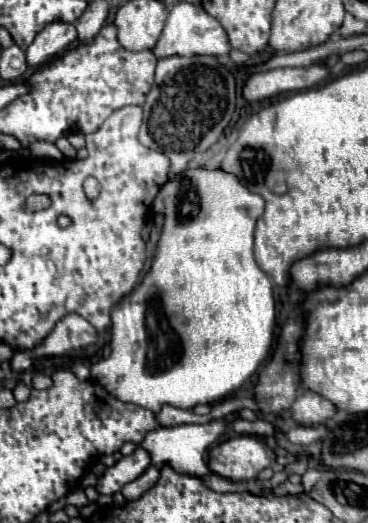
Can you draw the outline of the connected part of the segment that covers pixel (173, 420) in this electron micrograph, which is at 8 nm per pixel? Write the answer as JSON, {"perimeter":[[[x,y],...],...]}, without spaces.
{"perimeter":[[[164,405],[157,414],[161,426],[170,427],[181,424],[205,424],[211,420],[210,415],[196,415],[192,410],[184,410]]]}

